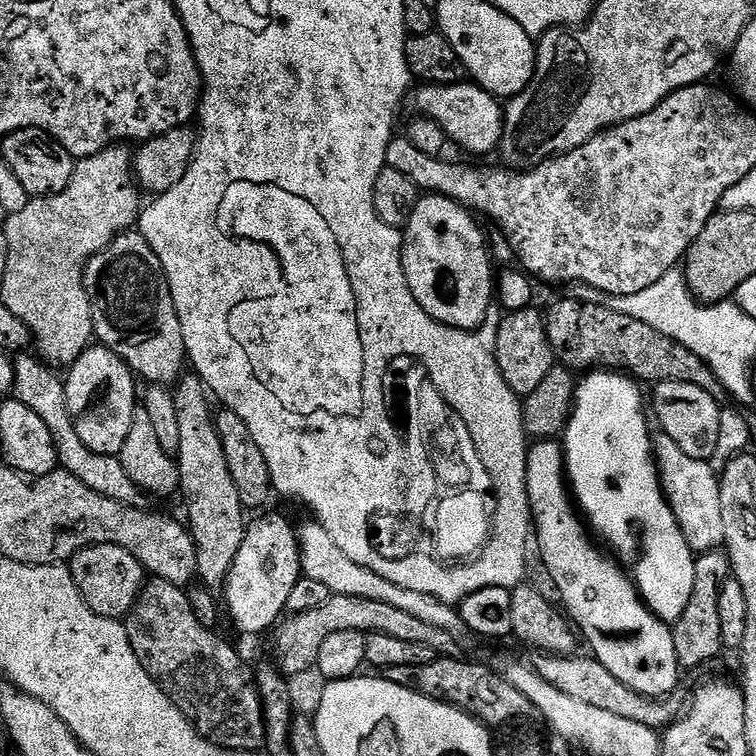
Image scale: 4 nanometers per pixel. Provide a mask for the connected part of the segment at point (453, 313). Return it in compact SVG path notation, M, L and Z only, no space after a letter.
M435 194L419 197L402 229L402 247L400 257L406 274L406 282L414 298L440 324L447 328L466 328L475 330L486 318L494 304L494 273L492 260L488 257L488 248L484 245L484 236L476 225L477 217L469 209L454 203L450 198Z

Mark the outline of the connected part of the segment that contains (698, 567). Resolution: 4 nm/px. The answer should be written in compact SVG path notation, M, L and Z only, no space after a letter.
M723 550L701 552L696 556L694 566L694 590L690 590L690 602L682 610L682 618L671 625L674 638L674 654L678 654L681 669L696 668L699 664L708 664L719 652L722 652L722 626L718 619L718 594L720 585L729 579L728 553Z

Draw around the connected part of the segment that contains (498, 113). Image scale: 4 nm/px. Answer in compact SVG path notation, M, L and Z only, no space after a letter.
M457 82L455 84L419 85L420 89L413 91L412 112L417 116L430 118L442 126L445 137L452 140L460 148L473 152L476 156L484 156L487 152L495 153L500 147L500 138L504 133L504 108L501 101L491 96L475 82Z

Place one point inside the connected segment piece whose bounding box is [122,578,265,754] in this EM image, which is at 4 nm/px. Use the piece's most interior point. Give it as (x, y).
(211, 684)

